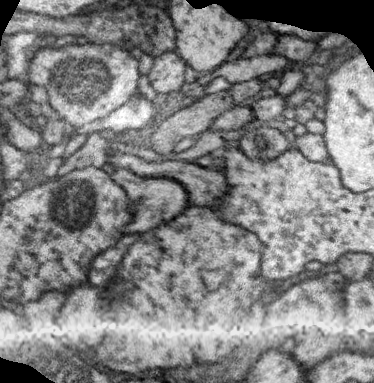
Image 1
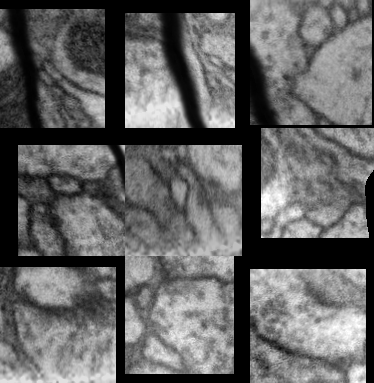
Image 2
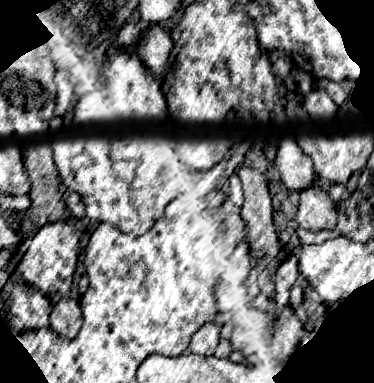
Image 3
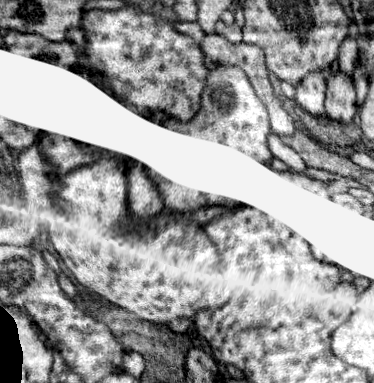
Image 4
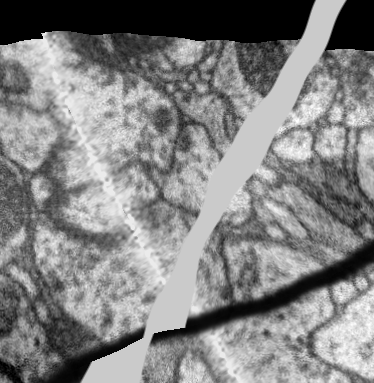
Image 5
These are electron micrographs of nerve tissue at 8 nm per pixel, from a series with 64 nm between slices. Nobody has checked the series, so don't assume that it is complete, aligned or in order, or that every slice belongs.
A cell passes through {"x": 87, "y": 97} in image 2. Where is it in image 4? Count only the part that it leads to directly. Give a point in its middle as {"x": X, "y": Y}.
{"x": 309, "y": 96}

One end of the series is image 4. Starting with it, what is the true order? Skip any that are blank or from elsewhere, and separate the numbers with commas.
4, 5, 3, 1, 2

